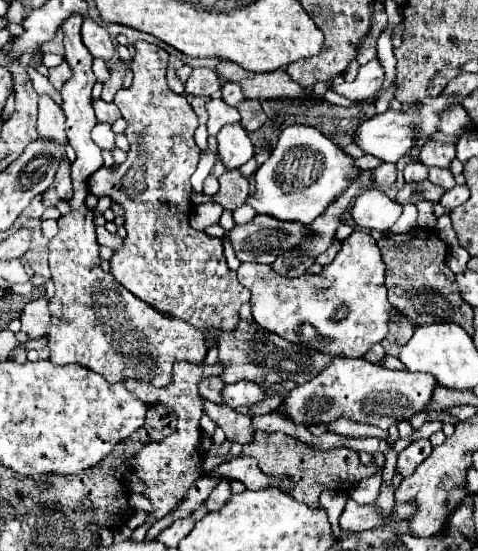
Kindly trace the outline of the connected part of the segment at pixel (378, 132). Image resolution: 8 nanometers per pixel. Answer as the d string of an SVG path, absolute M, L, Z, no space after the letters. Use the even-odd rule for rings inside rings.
M436 96L436 98L428 98L424 100L420 106L410 108L408 112L392 112L386 110L384 114L376 114L370 120L366 120L364 124L360 124L354 132L354 144L364 152L364 154L372 154L382 162L398 162L404 154L408 154L408 150L414 146L414 140L420 136L434 136L438 130L438 120L440 120L440 112L448 110L448 96Z

